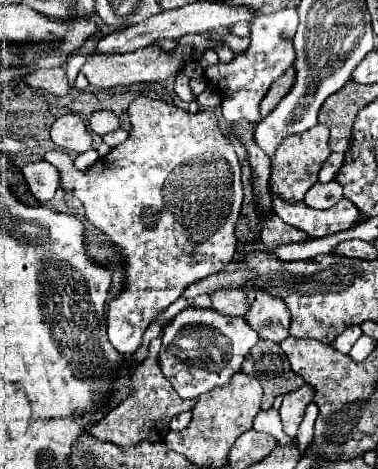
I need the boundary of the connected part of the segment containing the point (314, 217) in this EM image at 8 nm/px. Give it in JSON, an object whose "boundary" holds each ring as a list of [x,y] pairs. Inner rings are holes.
{"boundary":[[[274,198],[274,210],[276,214],[290,226],[306,232],[312,238],[322,238],[330,236],[342,230],[348,230],[356,224],[360,212],[350,200],[340,200],[328,210],[314,210],[306,206],[304,202],[298,204],[288,204],[282,202],[280,198]]]}

